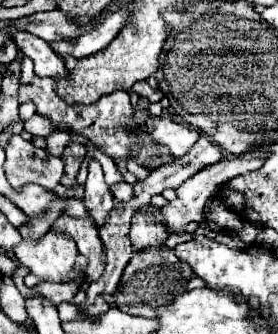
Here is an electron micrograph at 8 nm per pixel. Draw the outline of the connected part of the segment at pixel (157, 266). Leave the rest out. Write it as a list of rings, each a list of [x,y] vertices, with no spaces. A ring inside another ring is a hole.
[[[166,245],[134,251],[118,285],[118,293],[124,295],[124,303],[120,303],[120,309],[142,317],[154,317],[154,309],[158,305],[168,305],[178,295],[182,295],[192,277],[194,277],[194,271],[190,269],[190,265],[186,261],[180,261],[174,255],[174,251]]]

